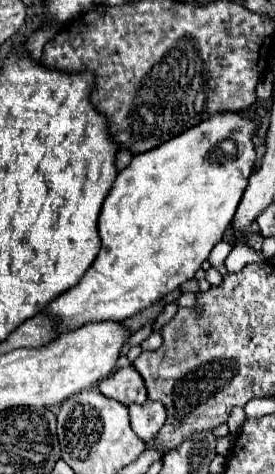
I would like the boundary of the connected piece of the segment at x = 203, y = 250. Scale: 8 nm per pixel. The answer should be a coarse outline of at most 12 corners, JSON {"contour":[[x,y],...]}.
{"contour":[[226,111],[132,157],[102,247],[44,311],[124,321],[230,227],[256,121]]}

